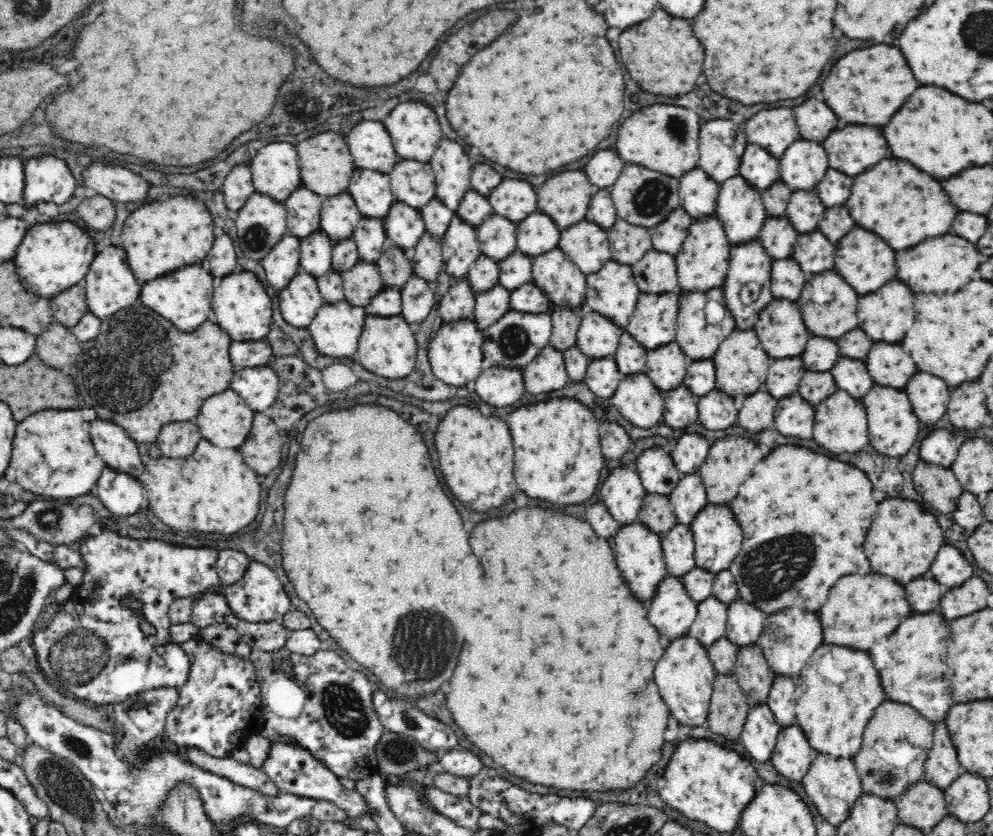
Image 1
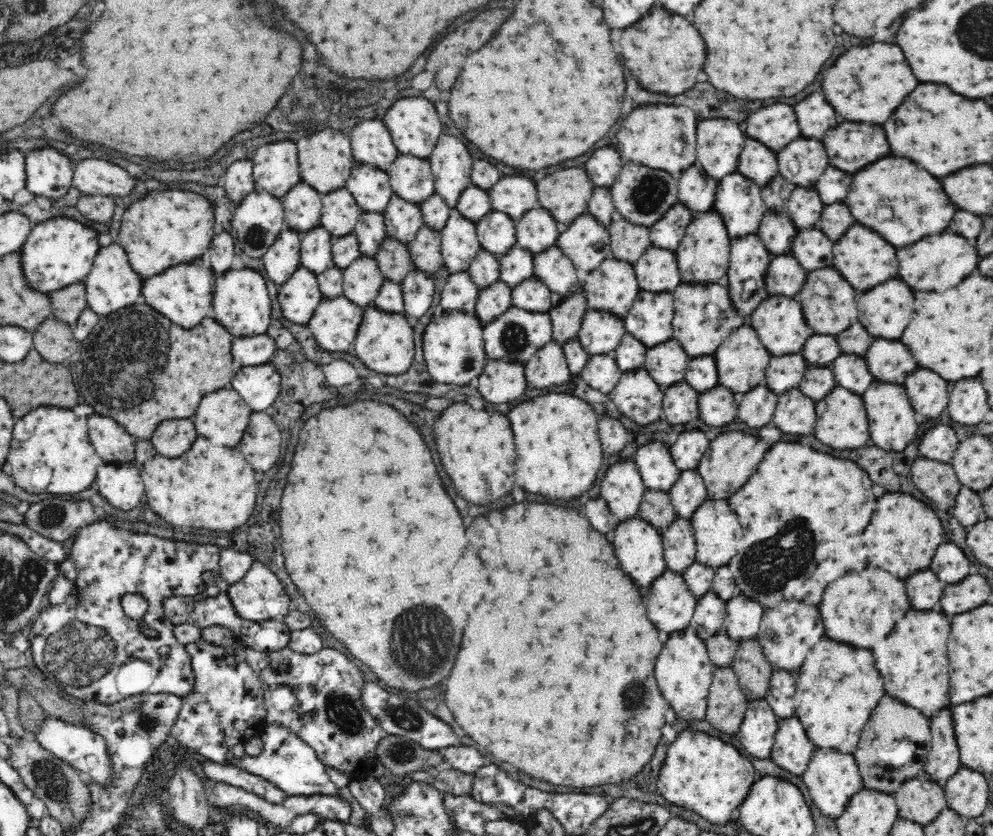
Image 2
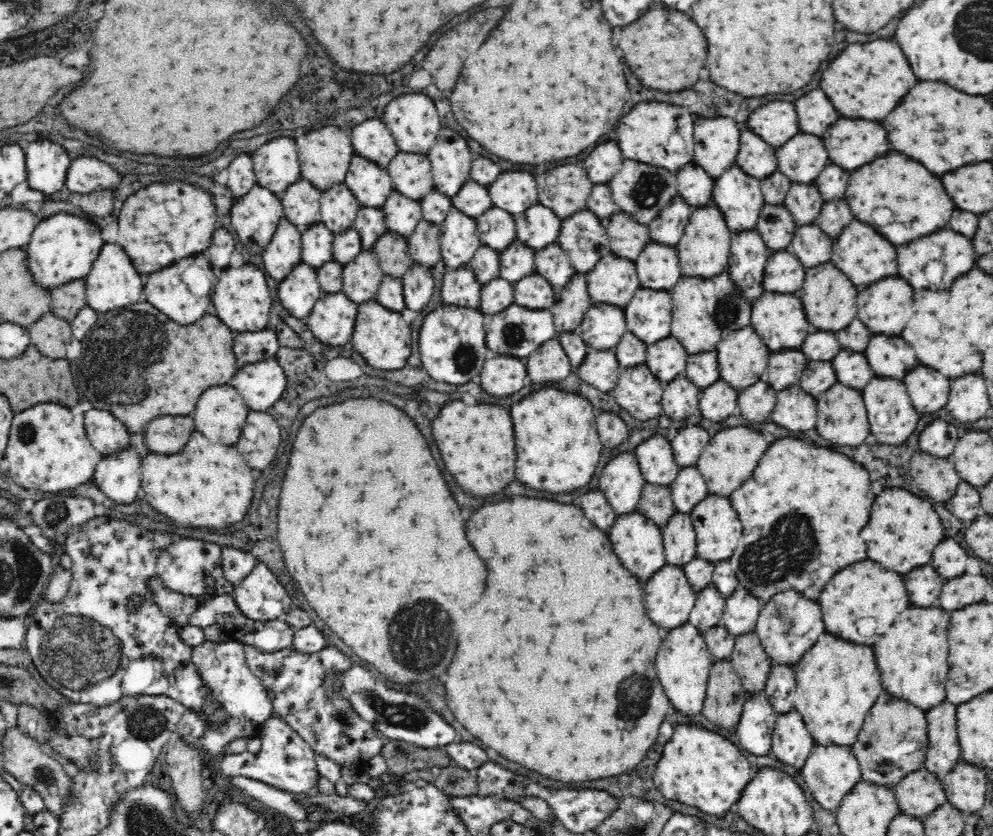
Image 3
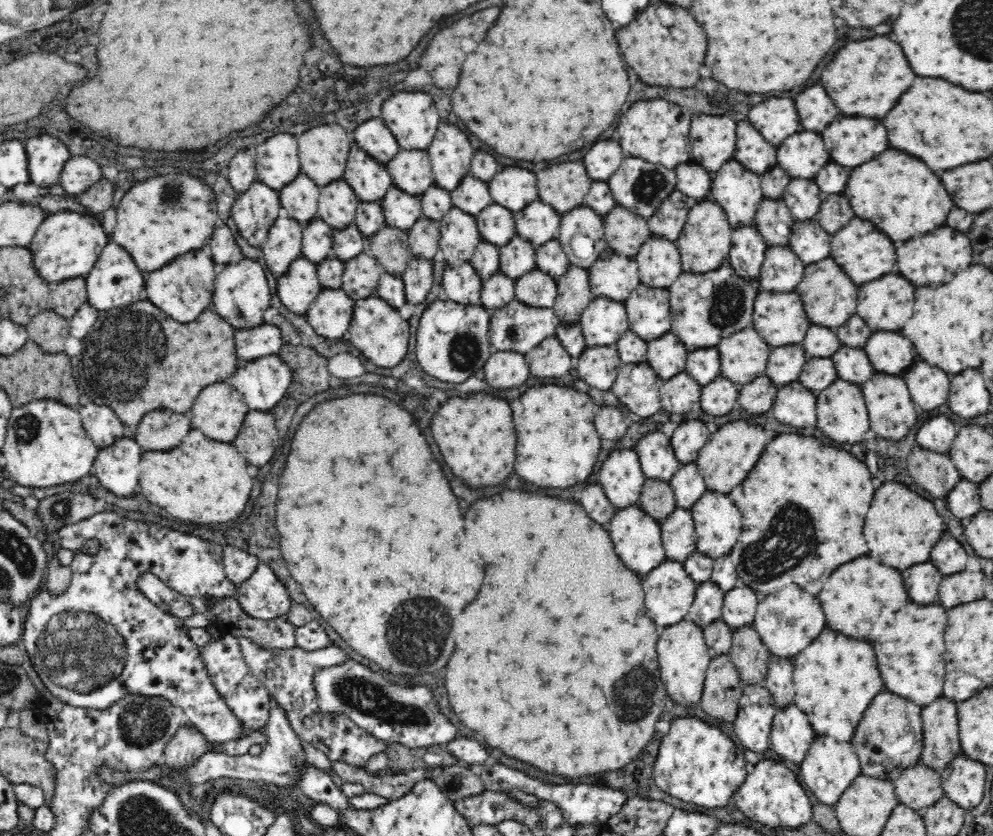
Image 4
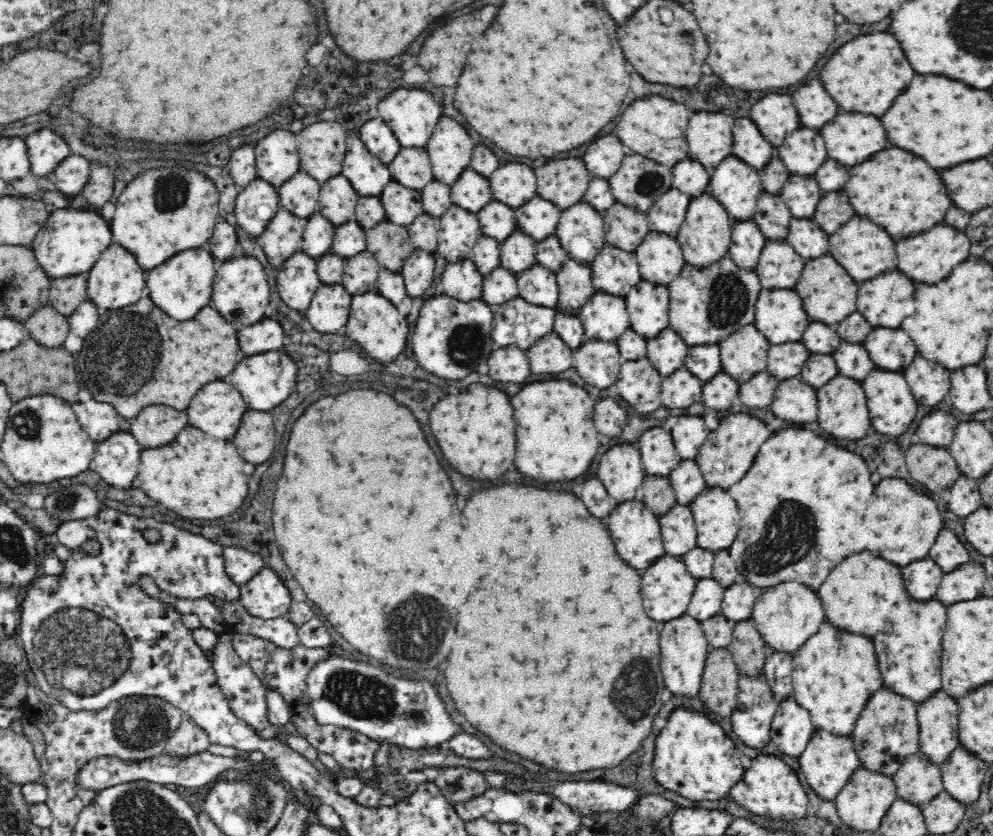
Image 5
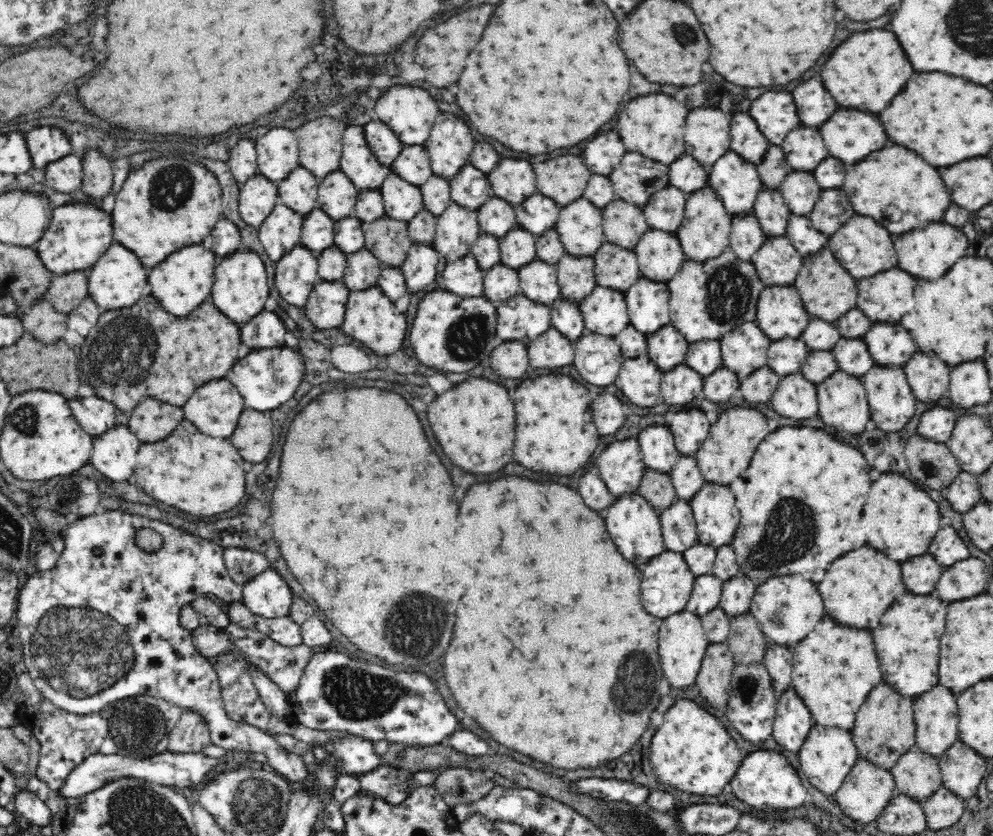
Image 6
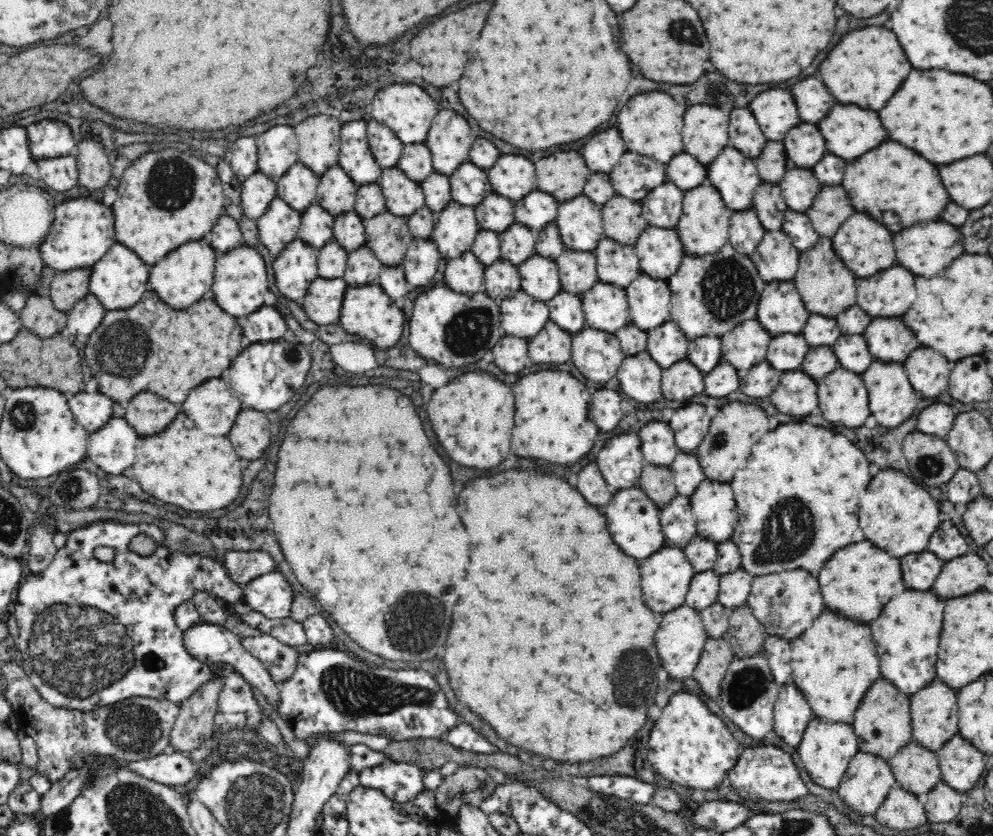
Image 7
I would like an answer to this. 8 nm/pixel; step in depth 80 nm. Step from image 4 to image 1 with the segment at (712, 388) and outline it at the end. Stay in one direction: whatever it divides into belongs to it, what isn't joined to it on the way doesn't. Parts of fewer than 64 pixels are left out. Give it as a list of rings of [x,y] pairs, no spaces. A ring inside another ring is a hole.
[[[714,389],[706,396],[699,397],[697,404],[699,420],[706,430],[726,430],[737,421],[739,401]]]

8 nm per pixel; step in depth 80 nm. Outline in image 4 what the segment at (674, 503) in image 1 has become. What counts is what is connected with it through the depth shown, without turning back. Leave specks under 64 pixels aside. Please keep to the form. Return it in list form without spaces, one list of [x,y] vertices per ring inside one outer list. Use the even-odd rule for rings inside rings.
[[[695,463],[681,465],[668,483],[673,490],[677,507],[686,510],[690,510],[690,507],[707,491],[705,480]]]

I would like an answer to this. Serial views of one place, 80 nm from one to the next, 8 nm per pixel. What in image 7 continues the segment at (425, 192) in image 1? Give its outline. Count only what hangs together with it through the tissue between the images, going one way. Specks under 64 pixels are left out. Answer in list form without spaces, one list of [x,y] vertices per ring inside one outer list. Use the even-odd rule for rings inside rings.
[[[425,143],[404,145],[395,167],[416,183],[421,183],[434,173],[431,152]]]

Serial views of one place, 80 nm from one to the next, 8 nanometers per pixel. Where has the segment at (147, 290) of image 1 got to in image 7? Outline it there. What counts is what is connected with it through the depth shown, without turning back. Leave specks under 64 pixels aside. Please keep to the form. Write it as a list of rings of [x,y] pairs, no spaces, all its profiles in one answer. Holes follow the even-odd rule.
[[[198,240],[192,244],[184,244],[184,248],[180,246],[180,250],[170,252],[164,260],[160,260],[160,264],[152,266],[150,286],[168,308],[182,312],[182,310],[190,308],[192,304],[200,302],[204,298],[204,294],[210,292],[210,286],[214,282],[214,260],[216,257],[216,251],[207,241]]]

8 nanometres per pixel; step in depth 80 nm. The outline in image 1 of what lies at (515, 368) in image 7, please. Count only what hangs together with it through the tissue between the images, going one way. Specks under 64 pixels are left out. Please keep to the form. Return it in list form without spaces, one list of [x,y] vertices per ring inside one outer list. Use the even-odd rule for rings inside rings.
[[[483,367],[474,384],[478,398],[496,408],[506,408],[526,394],[523,374],[518,368]]]

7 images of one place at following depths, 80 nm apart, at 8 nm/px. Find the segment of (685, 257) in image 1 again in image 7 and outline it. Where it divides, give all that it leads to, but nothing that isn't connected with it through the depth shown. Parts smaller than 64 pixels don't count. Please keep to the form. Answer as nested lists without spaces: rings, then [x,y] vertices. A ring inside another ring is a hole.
[[[712,185],[694,188],[684,194],[684,210],[675,230],[680,237],[684,252],[688,256],[702,258],[706,254],[720,252],[729,243],[729,228],[734,211],[729,210],[721,199],[720,193]]]

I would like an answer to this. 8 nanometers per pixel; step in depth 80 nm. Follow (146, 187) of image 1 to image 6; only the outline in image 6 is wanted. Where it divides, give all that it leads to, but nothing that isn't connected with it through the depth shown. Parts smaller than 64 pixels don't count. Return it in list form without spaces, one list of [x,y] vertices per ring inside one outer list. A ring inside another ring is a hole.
[[[70,154],[60,158],[44,172],[46,184],[58,192],[76,192],[84,180],[84,163],[82,157]]]

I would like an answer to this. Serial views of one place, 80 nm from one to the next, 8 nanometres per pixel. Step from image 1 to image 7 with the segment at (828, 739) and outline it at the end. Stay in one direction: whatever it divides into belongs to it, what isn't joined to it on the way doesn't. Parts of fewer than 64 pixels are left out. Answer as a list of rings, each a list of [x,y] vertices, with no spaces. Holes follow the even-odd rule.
[[[824,612],[820,620],[816,620],[814,628],[808,630],[800,640],[791,641],[792,649],[792,683],[806,698],[815,718],[823,722],[853,724],[858,710],[858,702],[866,696],[868,688],[880,678],[880,666],[876,656],[876,646],[872,642],[870,628],[860,624],[848,624],[848,620],[840,620],[832,616],[832,612]],[[822,634],[822,638],[832,640],[834,644],[814,644]]]

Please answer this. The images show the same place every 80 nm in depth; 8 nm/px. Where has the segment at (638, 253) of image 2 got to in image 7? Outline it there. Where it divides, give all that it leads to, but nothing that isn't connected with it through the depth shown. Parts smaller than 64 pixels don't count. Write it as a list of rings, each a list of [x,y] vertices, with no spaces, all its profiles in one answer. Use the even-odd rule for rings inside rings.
[[[616,196],[601,206],[605,236],[624,246],[634,246],[640,234],[648,228],[642,219],[639,201]]]

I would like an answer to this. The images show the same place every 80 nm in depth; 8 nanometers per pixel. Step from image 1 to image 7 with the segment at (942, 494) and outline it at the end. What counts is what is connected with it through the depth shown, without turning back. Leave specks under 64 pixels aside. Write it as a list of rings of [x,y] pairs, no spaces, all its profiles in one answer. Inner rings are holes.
[[[916,430],[904,438],[903,453],[911,478],[920,484],[943,488],[961,468],[949,444]]]

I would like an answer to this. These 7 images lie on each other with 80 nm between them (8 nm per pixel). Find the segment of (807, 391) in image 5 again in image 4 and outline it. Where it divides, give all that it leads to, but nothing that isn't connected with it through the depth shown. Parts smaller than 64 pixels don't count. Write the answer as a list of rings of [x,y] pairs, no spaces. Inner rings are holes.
[[[796,382],[786,388],[778,388],[771,413],[774,420],[786,426],[812,428],[817,422],[816,402],[814,394]]]

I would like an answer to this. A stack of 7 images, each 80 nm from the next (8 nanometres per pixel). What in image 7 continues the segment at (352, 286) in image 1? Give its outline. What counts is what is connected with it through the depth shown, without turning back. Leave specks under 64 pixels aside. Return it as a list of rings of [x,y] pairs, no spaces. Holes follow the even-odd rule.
[[[366,246],[348,253],[343,280],[347,286],[367,286],[377,282],[384,264]]]

